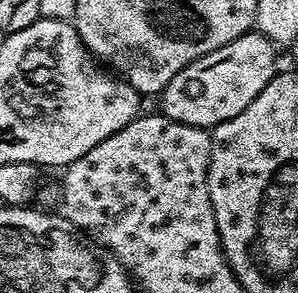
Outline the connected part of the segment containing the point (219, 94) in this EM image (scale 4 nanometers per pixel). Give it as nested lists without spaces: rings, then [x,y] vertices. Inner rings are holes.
[[[249,32],[238,40],[194,60],[159,95],[159,109],[164,117],[186,126],[211,128],[238,116],[270,84],[278,72],[277,47],[265,34]]]

